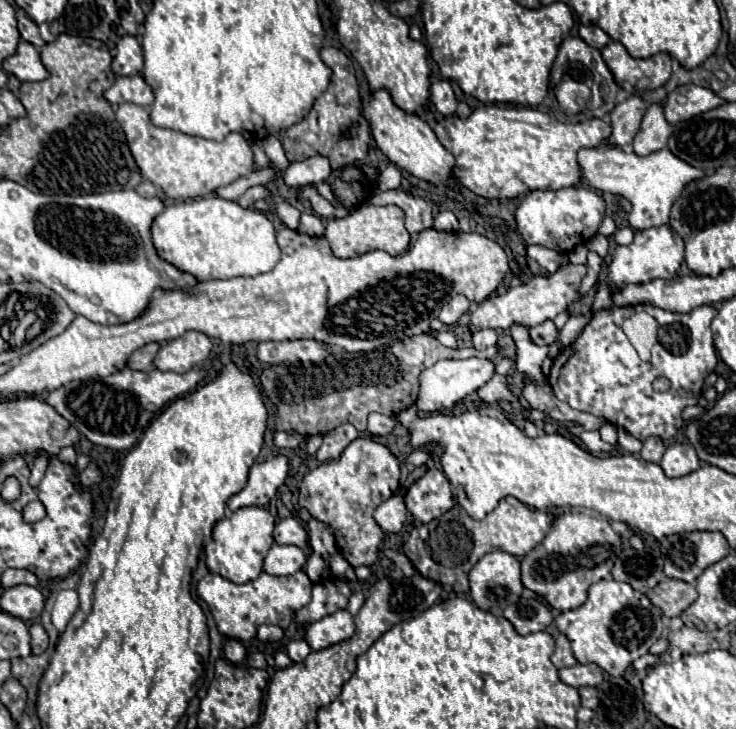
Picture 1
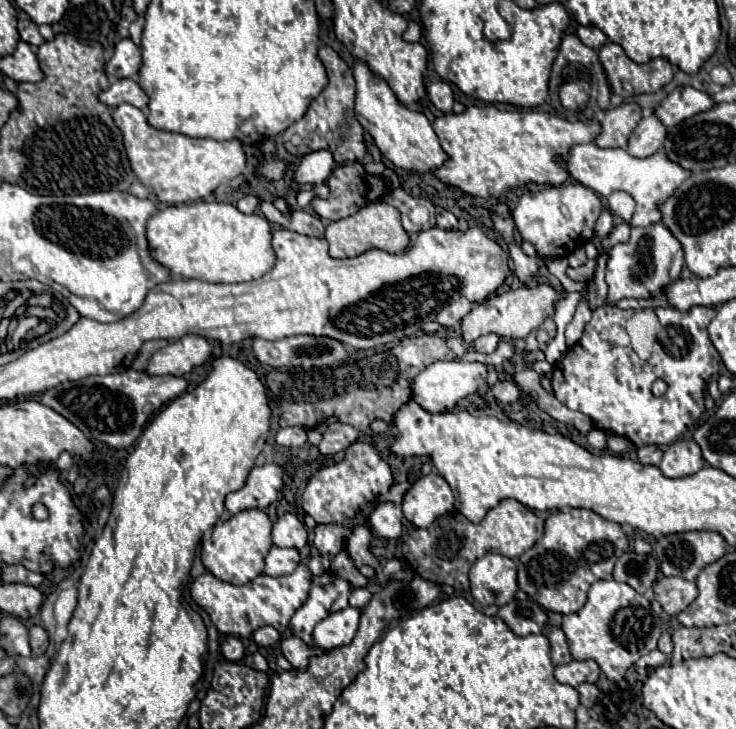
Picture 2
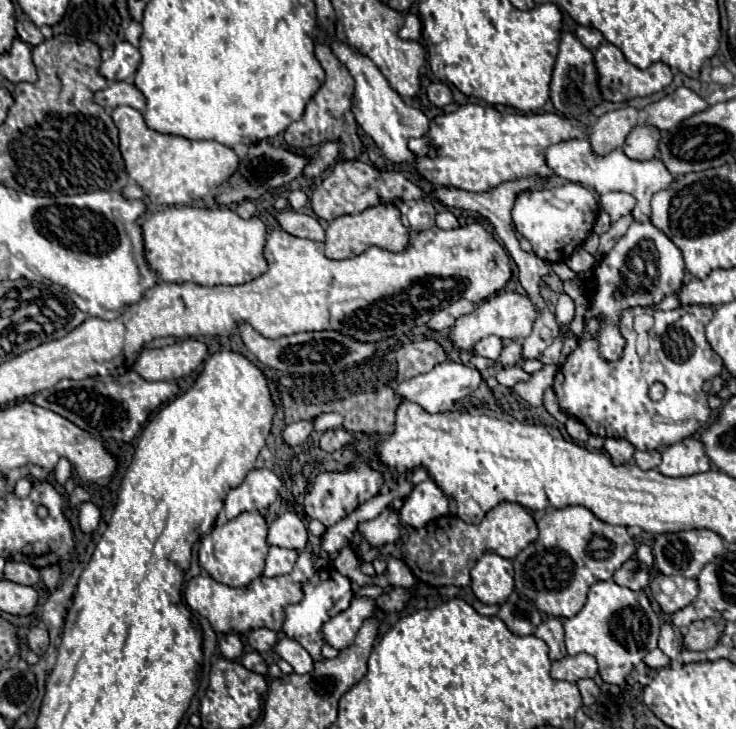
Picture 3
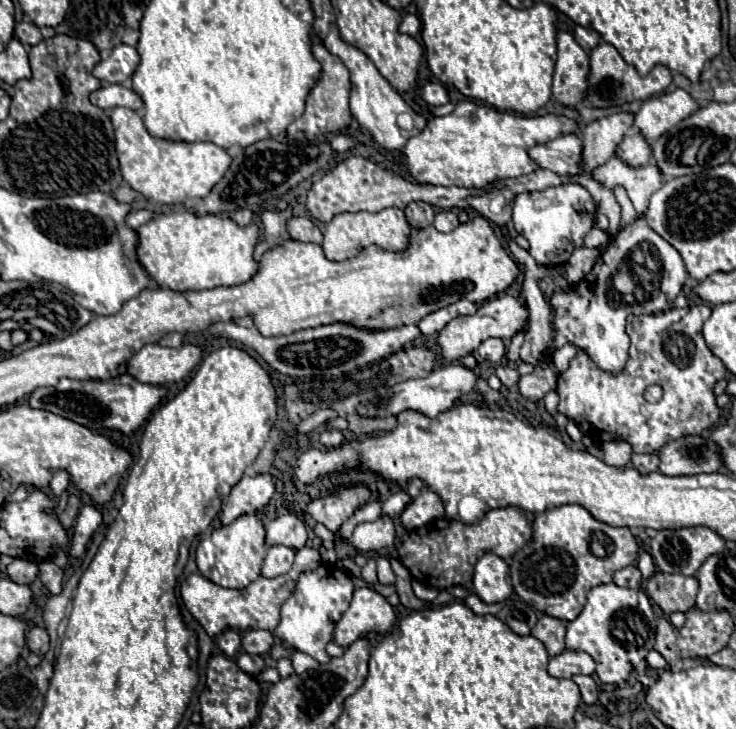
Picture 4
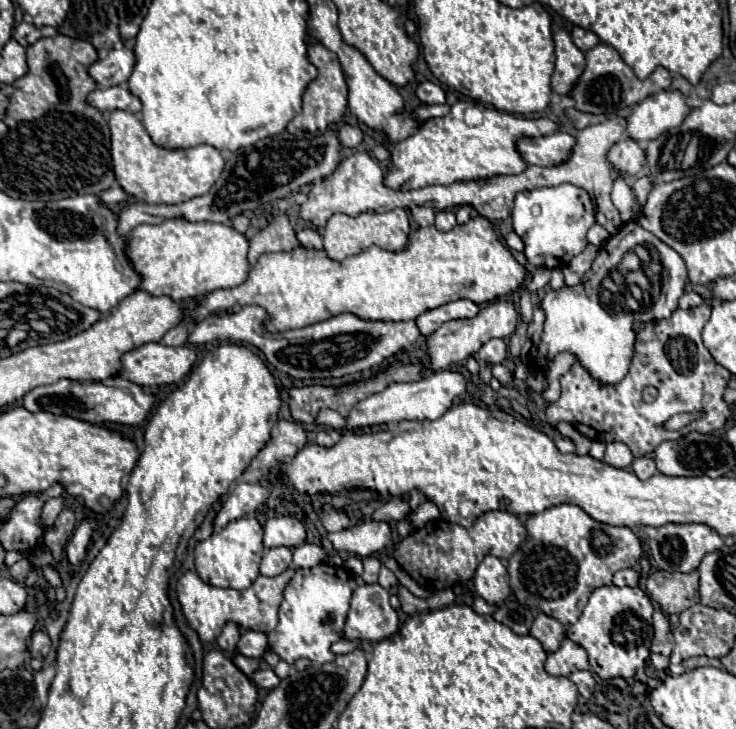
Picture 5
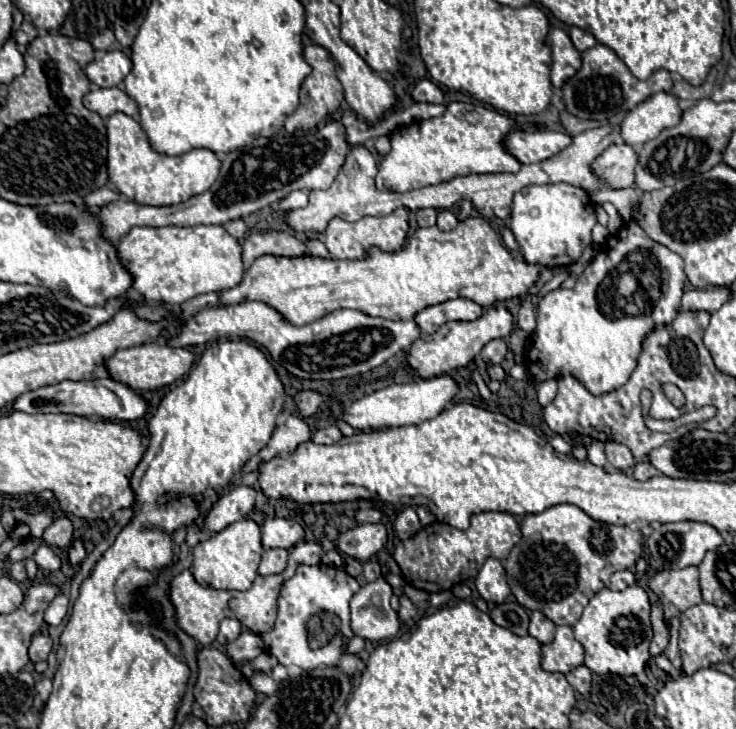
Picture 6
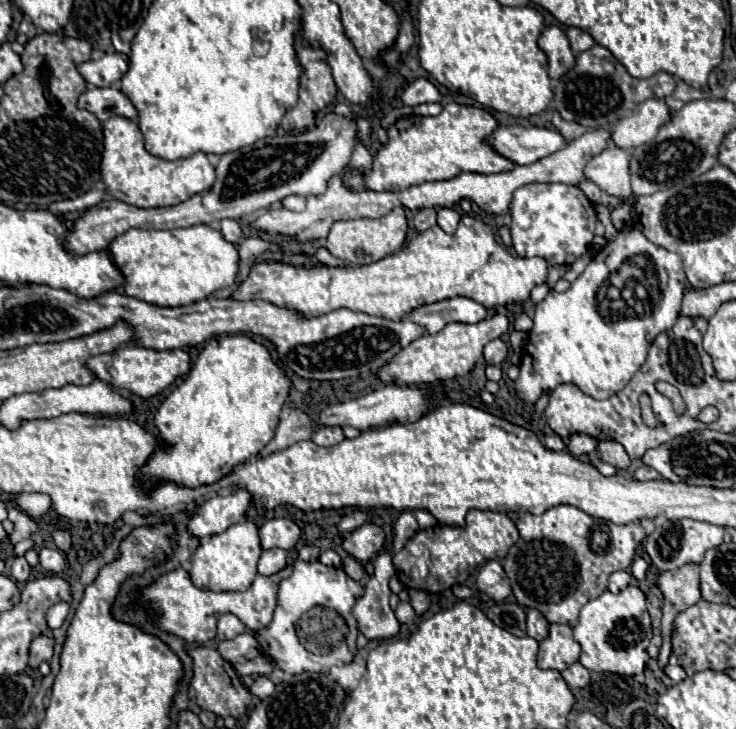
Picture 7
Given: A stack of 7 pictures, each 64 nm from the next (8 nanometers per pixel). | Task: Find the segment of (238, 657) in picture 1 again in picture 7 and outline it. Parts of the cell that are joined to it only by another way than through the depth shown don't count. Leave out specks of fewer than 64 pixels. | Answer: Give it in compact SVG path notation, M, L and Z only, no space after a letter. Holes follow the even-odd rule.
M224 614L218 620L218 636L216 636L216 640L232 640L238 634L242 634L244 630L246 630L246 626L234 614Z

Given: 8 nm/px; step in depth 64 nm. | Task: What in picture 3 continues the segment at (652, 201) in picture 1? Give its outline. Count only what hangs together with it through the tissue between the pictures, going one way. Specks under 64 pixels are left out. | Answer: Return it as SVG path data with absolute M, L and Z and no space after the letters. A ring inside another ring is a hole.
M568 140L568 142L560 142L560 144L550 146L546 150L546 162L556 172L556 176L566 178L570 182L590 186L598 194L606 194L612 190L632 194L638 202L634 208L634 220L636 222L648 222L650 220L652 196L656 192L668 188L668 184L672 184L676 180L676 176L672 172L668 172L668 168L664 168L664 162L658 156L654 156L652 160L632 160L622 150L612 150L608 154L600 156L600 154L592 152L592 146L588 144L588 140Z

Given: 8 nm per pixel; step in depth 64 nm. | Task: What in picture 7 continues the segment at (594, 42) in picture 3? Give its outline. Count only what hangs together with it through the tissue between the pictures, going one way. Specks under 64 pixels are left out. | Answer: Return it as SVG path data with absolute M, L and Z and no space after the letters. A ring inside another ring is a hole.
M568 28L566 36L570 40L570 46L572 46L574 54L580 54L580 52L584 52L584 50L588 50L588 48L592 48L596 44L594 38L588 32L580 30L580 28Z

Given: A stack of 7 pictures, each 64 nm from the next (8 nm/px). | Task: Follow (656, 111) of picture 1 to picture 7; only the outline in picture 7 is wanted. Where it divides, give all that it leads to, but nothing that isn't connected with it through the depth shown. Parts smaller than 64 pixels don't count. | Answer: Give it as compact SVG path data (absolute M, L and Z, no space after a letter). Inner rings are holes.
M610 144L604 152L586 164L586 178L598 184L608 194L626 200L630 190L630 154L624 148Z

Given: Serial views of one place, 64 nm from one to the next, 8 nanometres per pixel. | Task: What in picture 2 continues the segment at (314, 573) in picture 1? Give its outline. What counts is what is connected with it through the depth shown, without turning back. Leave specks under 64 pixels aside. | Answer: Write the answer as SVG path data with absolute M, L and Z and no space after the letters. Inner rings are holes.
M312 556L312 558L308 560L308 570L310 570L314 576L324 574L324 572L330 570L330 560L324 558L324 556Z

